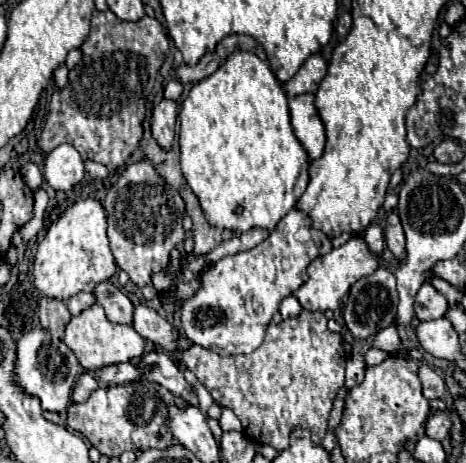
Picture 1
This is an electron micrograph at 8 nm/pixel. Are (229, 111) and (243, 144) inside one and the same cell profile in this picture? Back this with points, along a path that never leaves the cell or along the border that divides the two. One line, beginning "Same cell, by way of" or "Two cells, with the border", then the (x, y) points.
Same cell, by way of (240, 141)

